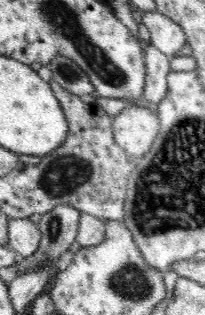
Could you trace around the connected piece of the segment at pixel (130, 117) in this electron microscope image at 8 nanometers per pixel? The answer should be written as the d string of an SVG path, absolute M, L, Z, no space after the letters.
M128 104L122 112L112 117L112 129L116 143L130 158L138 160L148 154L158 134L157 113Z

